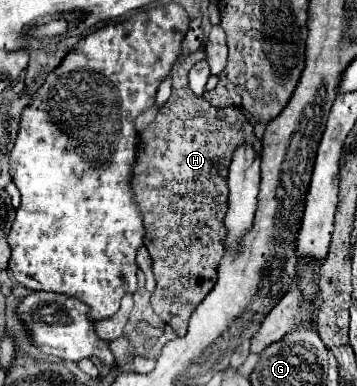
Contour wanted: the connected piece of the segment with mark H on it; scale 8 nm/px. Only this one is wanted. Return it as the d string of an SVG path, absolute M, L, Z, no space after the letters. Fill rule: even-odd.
M198 50L186 58L180 58L172 68L172 96L170 100L158 110L156 120L142 132L142 150L138 152L136 166L134 166L134 200L144 218L144 246L148 248L154 260L154 278L158 282L152 294L152 308L154 312L174 328L178 336L184 336L188 330L190 314L202 302L202 298L214 288L216 282L216 268L224 256L224 210L228 206L228 164L238 146L251 144L261 155L262 143L254 136L254 128L244 116L244 112L236 106L230 108L214 108L204 98L196 96L188 88L188 70L198 62L204 60L204 52Z

